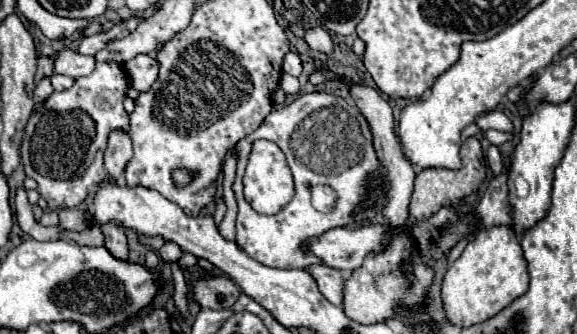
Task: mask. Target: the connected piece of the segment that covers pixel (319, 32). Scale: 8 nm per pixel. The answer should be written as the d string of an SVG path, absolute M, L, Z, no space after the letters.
M304 28L304 40L312 50L320 50L326 54L332 52L330 34L324 28Z

